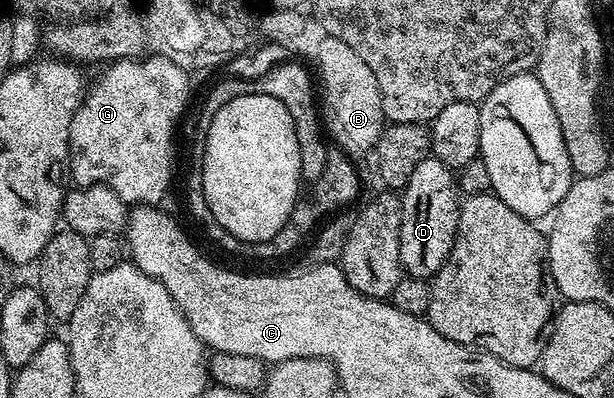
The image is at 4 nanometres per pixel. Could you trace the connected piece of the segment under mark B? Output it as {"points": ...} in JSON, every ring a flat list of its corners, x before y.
{"points":[[326,37,320,40,315,59,319,62,317,83,321,88,321,119,326,134,333,140,334,146,349,156,374,152,385,126,377,77,373,77,373,69,369,69,369,65,365,65,365,61,361,61,361,57,345,45,345,41]]}

